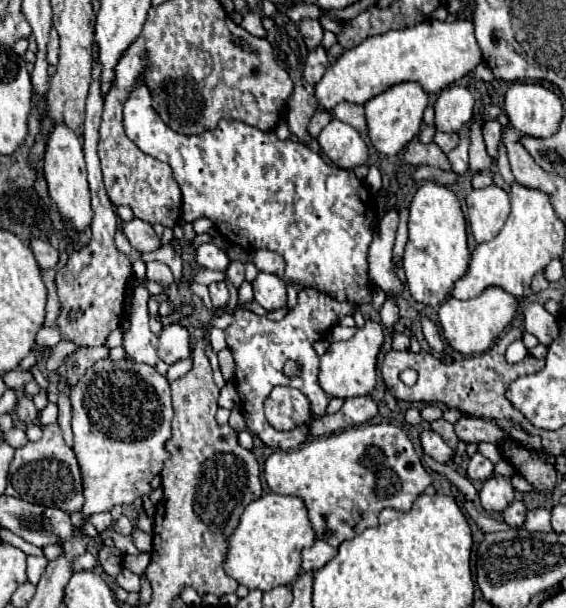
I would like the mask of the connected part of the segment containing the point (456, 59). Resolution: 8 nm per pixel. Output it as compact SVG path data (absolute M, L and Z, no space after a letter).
M431 19L415 27L375 35L359 43L359 47L347 49L315 85L315 95L323 109L333 109L341 101L363 105L371 97L405 81L415 81L425 93L437 95L447 85L461 81L479 63L481 49L473 35L473 21L457 19L449 23Z

